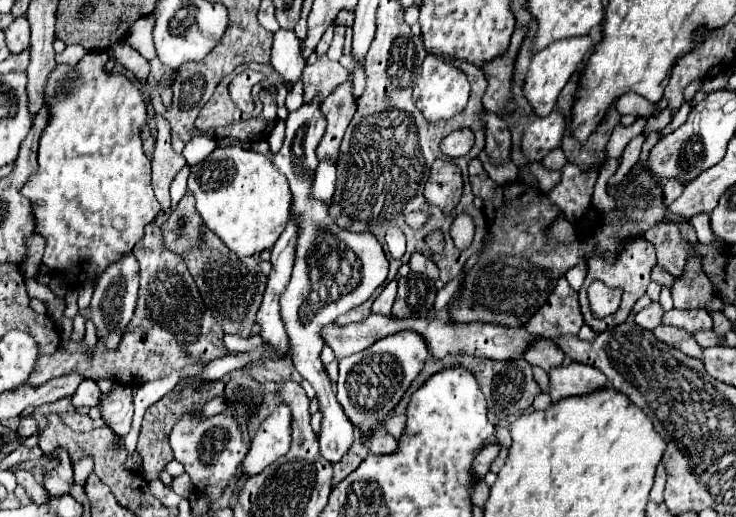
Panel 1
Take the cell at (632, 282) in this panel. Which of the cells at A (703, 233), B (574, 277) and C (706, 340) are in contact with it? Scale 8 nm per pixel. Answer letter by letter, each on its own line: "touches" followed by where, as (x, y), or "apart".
A: apart
B: touches (584, 278)
C: apart

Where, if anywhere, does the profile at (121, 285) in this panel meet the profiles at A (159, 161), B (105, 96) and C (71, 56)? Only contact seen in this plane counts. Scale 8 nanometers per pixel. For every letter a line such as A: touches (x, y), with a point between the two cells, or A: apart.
A: apart
B: touches (108, 266)
C: apart

